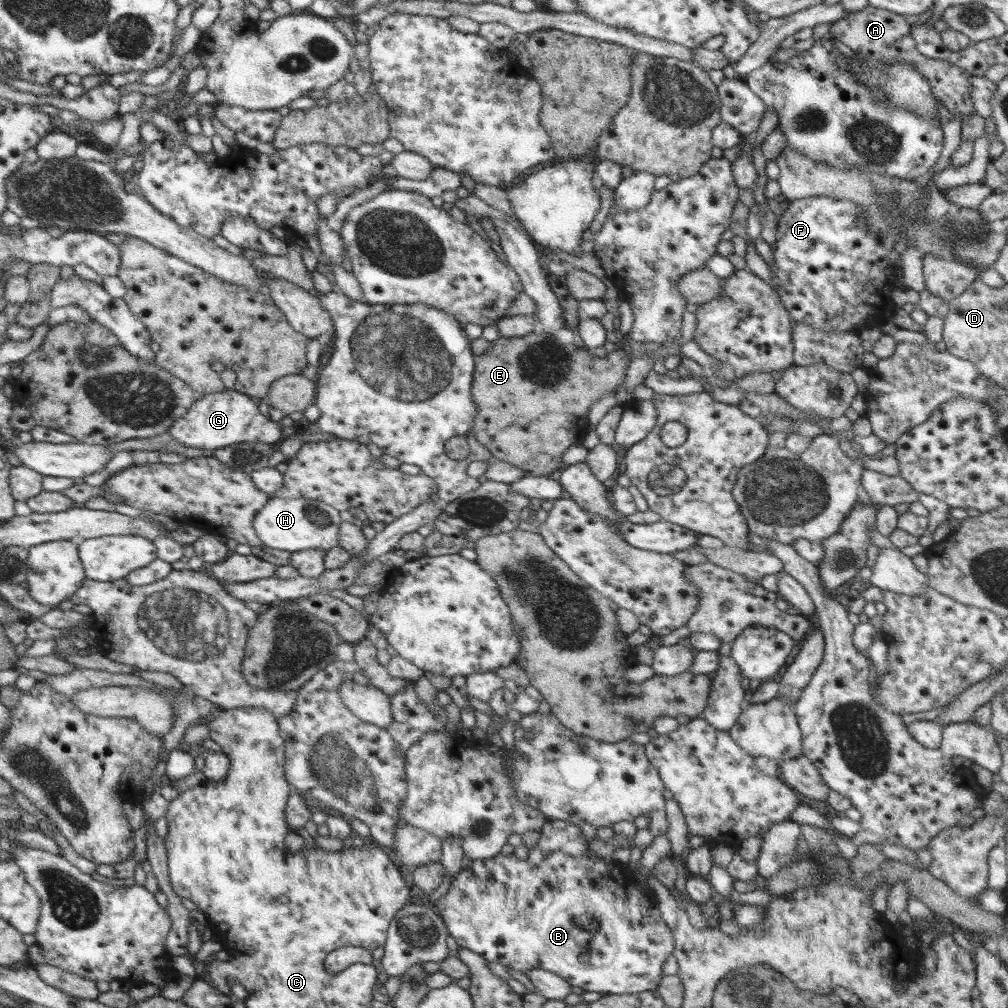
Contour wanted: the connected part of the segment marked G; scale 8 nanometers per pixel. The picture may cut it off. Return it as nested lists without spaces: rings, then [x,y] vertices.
[[[224,388],[220,392],[197,398],[188,412],[174,422],[168,433],[184,446],[214,450],[248,441],[270,442],[277,445],[282,439],[281,425],[262,415],[256,403],[248,395],[233,388]]]

